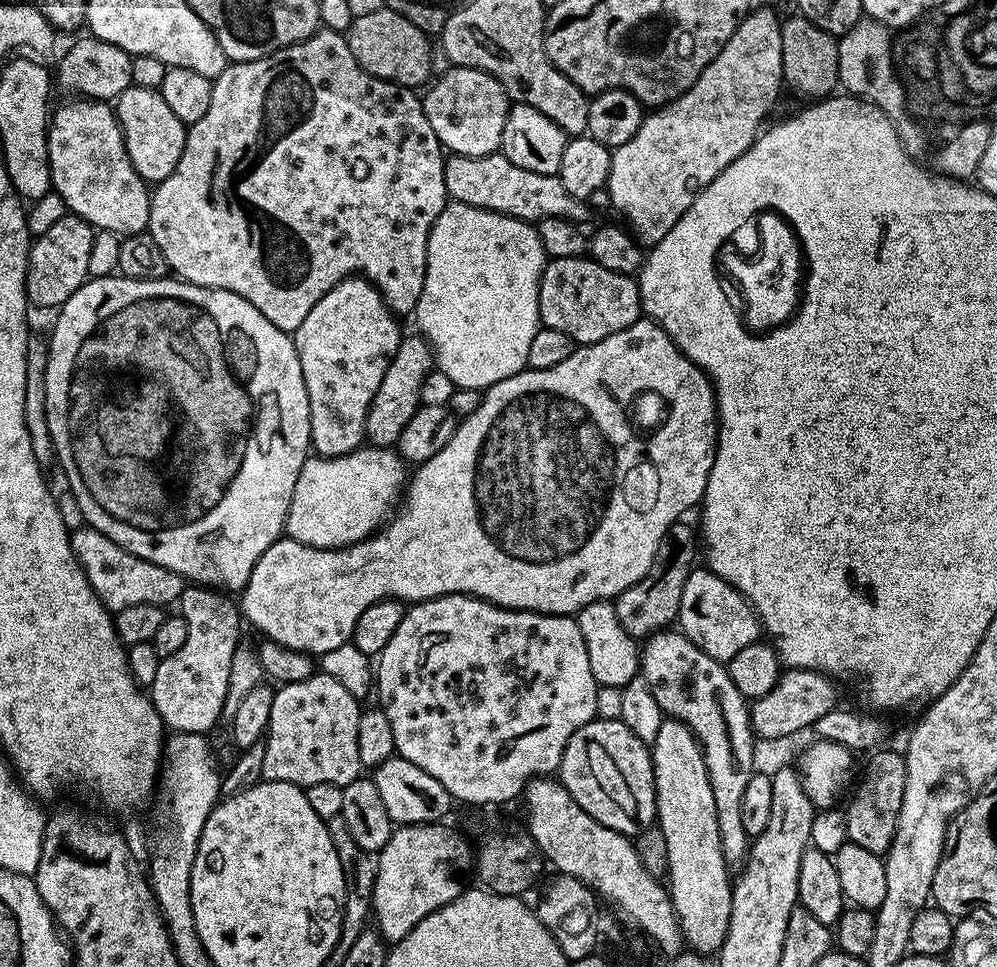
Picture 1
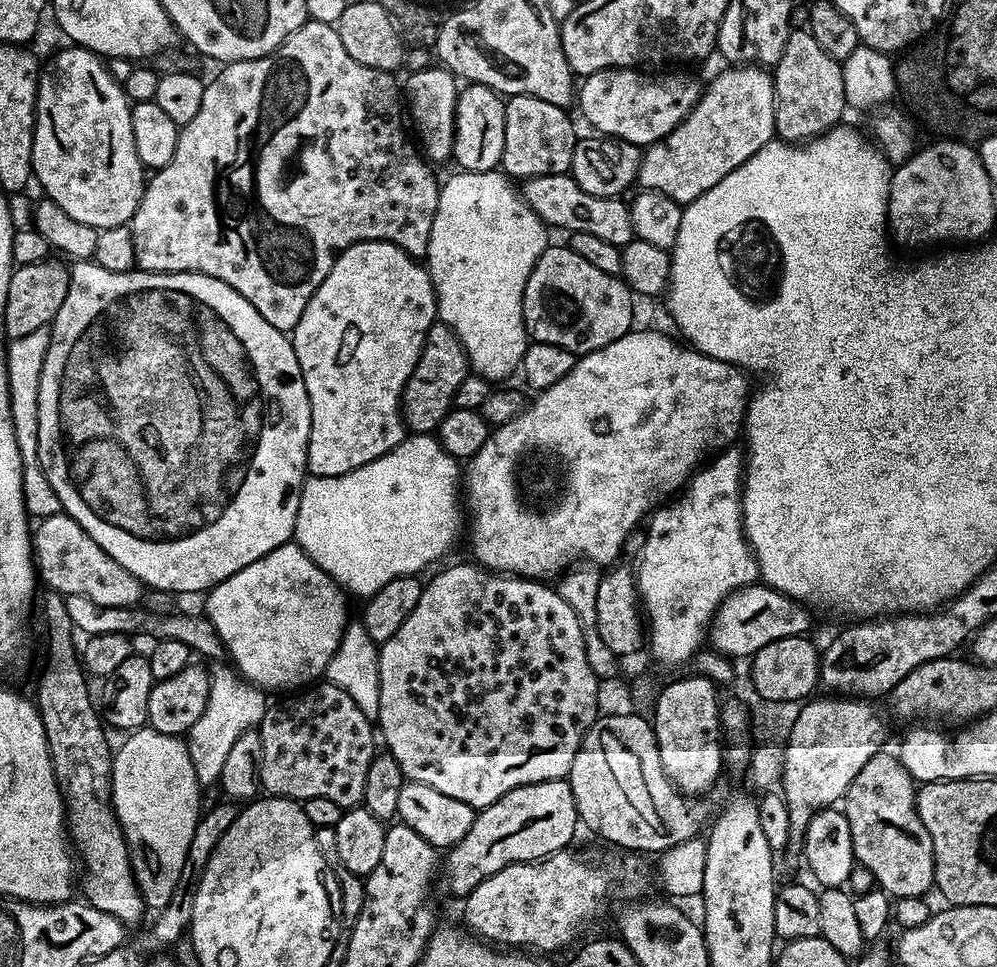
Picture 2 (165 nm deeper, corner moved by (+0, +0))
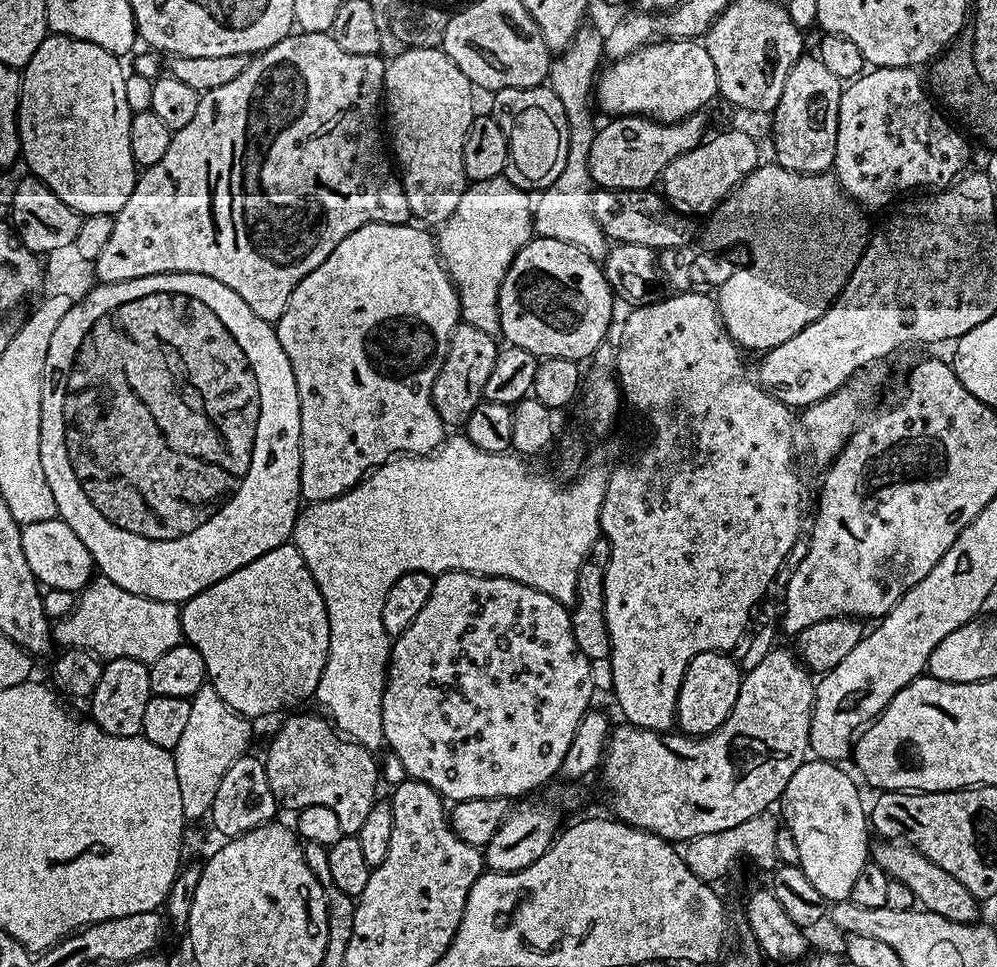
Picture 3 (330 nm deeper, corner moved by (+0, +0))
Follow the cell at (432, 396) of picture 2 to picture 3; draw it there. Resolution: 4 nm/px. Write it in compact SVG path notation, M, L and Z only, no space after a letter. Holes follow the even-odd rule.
M459 323L452 331L452 337L446 350L446 362L442 362L442 370L434 382L432 401L438 410L438 418L446 426L463 426L470 414L484 400L486 382L489 381L490 372L495 368L498 355L497 339L486 334L479 324Z

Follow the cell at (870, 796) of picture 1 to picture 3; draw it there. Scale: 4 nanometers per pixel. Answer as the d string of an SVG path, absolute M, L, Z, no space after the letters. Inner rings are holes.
M880 840L871 845L870 860L871 863L882 866L882 870L887 874L889 880L903 882L914 893L917 905L923 911L942 914L942 918L946 918L950 922L962 922L963 924L975 924L981 919L981 901L977 900L974 894L970 894L970 890L966 890L966 886L962 886L962 882L958 882L953 876L946 874L946 870L942 870L942 866L930 862L930 858L909 848L908 845Z

